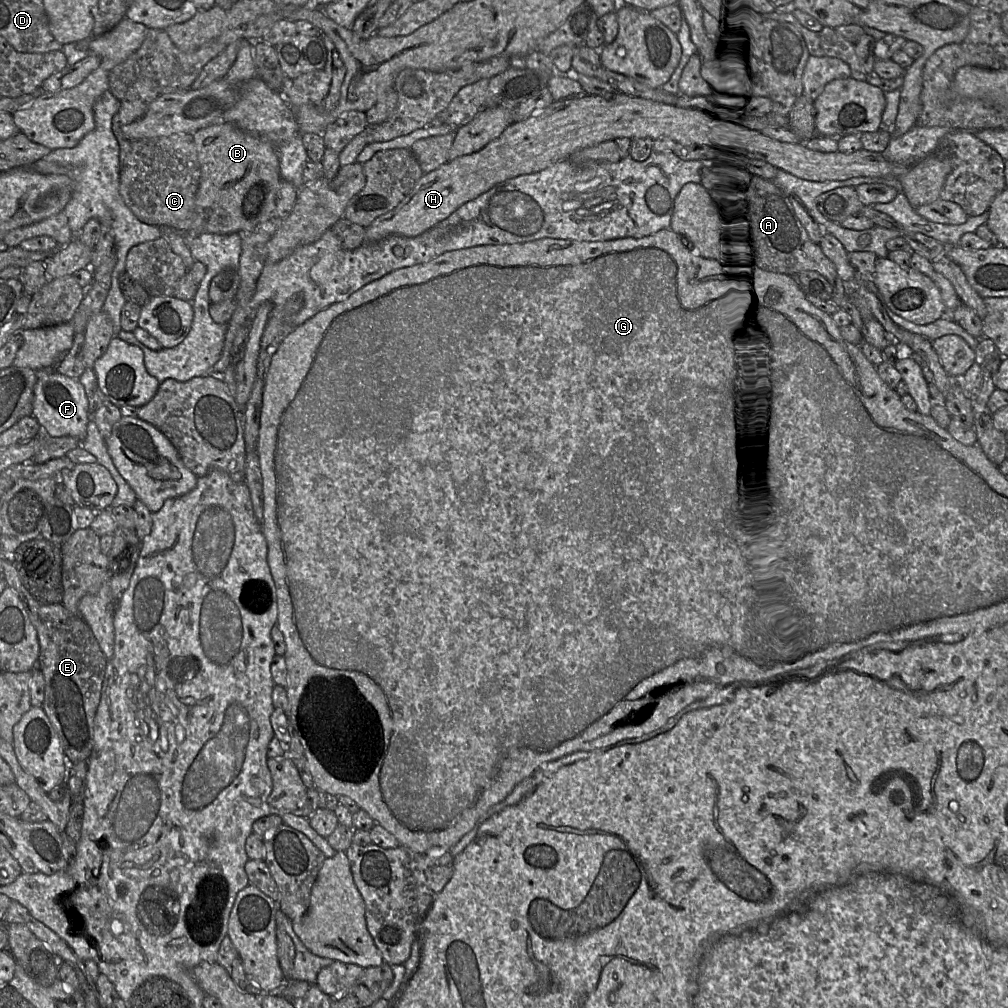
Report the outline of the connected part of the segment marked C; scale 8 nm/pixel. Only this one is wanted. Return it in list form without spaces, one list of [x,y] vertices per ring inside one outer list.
[[[188,132],[143,138],[131,142],[131,151],[119,172],[119,193],[143,223],[188,231],[195,219],[195,197],[201,176],[196,146]]]

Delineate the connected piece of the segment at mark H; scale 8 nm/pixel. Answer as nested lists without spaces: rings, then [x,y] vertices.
[[[583,93],[579,96],[553,101],[548,107],[531,116],[523,120],[513,121],[497,138],[490,141],[481,150],[448,160],[436,170],[424,173],[412,191],[396,208],[379,216],[366,228],[365,243],[375,243],[391,235],[410,238],[419,236],[449,217],[461,205],[475,199],[497,184],[518,175],[538,172],[558,161],[567,159],[576,150],[607,140],[615,140],[619,137],[629,139],[668,137],[676,143],[684,145],[708,143],[758,157],[770,166],[778,167],[796,177],[811,181],[846,180],[853,177],[894,177],[901,182],[902,192],[914,208],[940,198],[945,180],[952,171],[948,158],[936,153],[928,155],[914,165],[906,166],[888,160],[881,152],[874,152],[864,148],[854,152],[841,152],[838,150],[835,152],[822,152],[807,148],[801,142],[783,142],[772,138],[757,130],[755,124],[740,122],[703,110],[677,107],[622,93],[616,93],[610,99]]]

